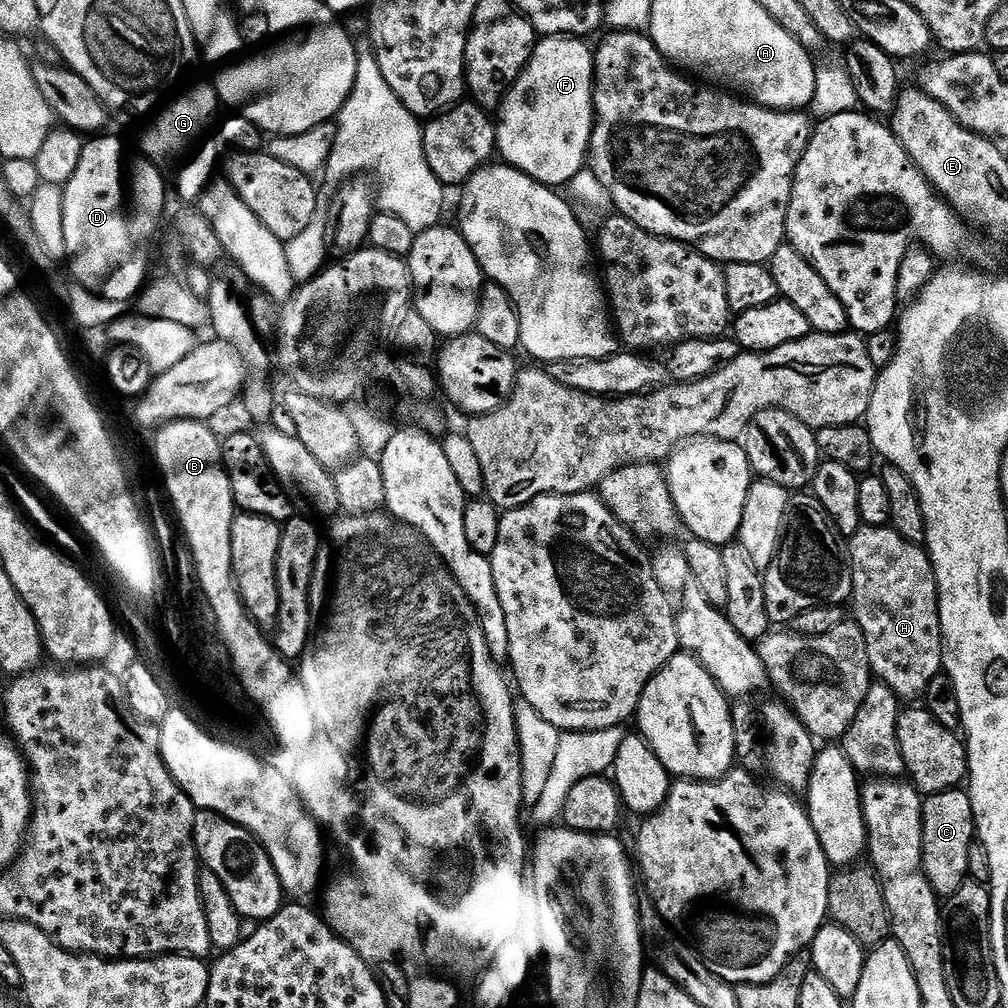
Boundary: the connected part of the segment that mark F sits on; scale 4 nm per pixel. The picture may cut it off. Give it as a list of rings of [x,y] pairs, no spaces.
[[[546,36],[537,43],[522,74],[498,105],[496,147],[503,163],[525,172],[532,180],[549,186],[567,186],[579,172],[585,171],[592,143],[594,109],[592,89],[596,79],[593,49],[575,36]]]

